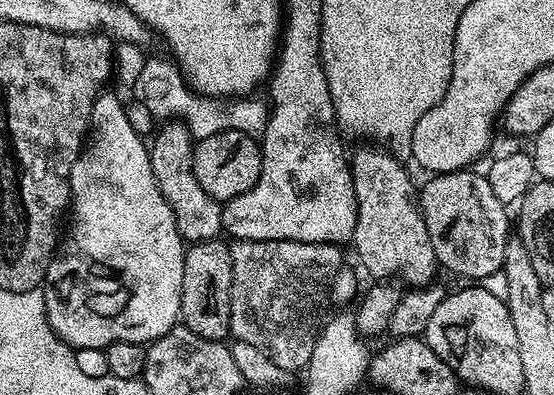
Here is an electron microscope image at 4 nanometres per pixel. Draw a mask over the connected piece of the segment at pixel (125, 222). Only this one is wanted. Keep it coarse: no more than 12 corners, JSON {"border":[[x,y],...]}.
{"border":[[126,102],[71,167],[45,314],[74,350],[181,316],[175,215]]}

